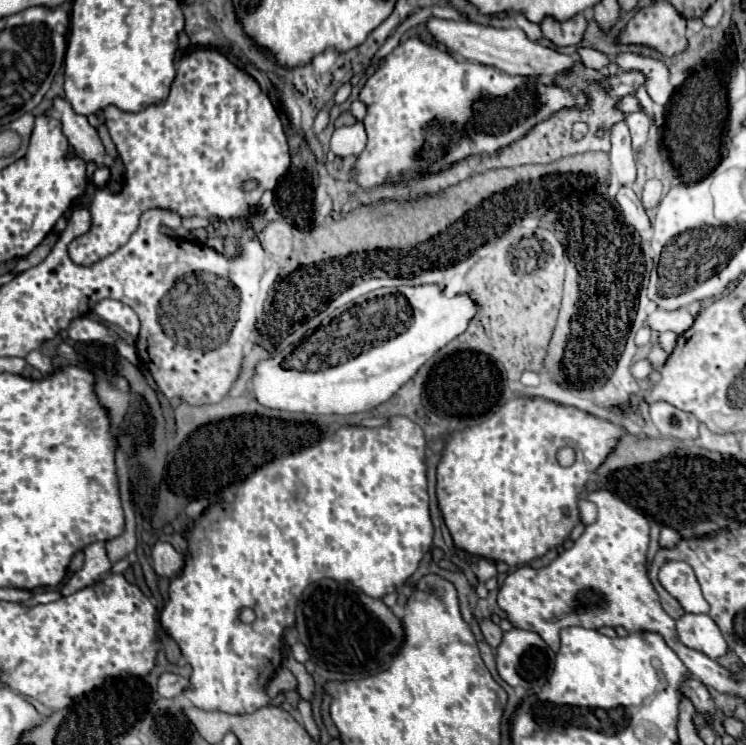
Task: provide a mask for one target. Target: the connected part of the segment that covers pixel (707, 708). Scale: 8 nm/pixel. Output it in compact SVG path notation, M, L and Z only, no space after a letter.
M695 677L687 679L687 681L683 683L683 693L685 693L685 697L689 697L689 699L693 701L693 705L695 705L697 711L707 713L709 717L715 715L715 703L713 703L713 697L709 695L707 687L705 687L701 681L697 681Z

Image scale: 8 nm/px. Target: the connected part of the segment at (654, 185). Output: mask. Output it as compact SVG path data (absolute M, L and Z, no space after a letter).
M657 179L647 181L647 183L645 183L645 189L643 189L643 197L641 197L643 205L645 205L647 209L655 207L655 205L661 201L661 193L663 193L661 181L657 181Z

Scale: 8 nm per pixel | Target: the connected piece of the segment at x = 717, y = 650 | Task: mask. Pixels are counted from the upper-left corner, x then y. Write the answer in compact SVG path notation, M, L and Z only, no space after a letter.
M685 613L681 619L677 619L677 633L681 643L705 653L711 659L717 659L727 653L725 637L709 615Z

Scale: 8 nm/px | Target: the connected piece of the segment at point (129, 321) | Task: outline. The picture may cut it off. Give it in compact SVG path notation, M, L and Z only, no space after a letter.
M103 299L95 305L95 313L109 321L109 323L115 323L119 325L121 329L125 329L129 335L137 337L139 335L139 317L135 315L135 311L129 307L129 305L123 305L121 301L113 301L113 299Z

